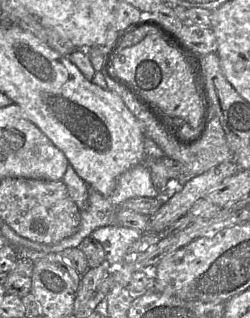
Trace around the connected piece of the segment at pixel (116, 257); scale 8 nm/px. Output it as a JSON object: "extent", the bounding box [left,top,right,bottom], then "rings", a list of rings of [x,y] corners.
{"extent":[91,226,141,268],"rings":[[[103,226],[91,233],[105,252],[105,261],[111,268],[121,265],[128,254],[129,248],[140,239],[141,232],[123,226]]]}

